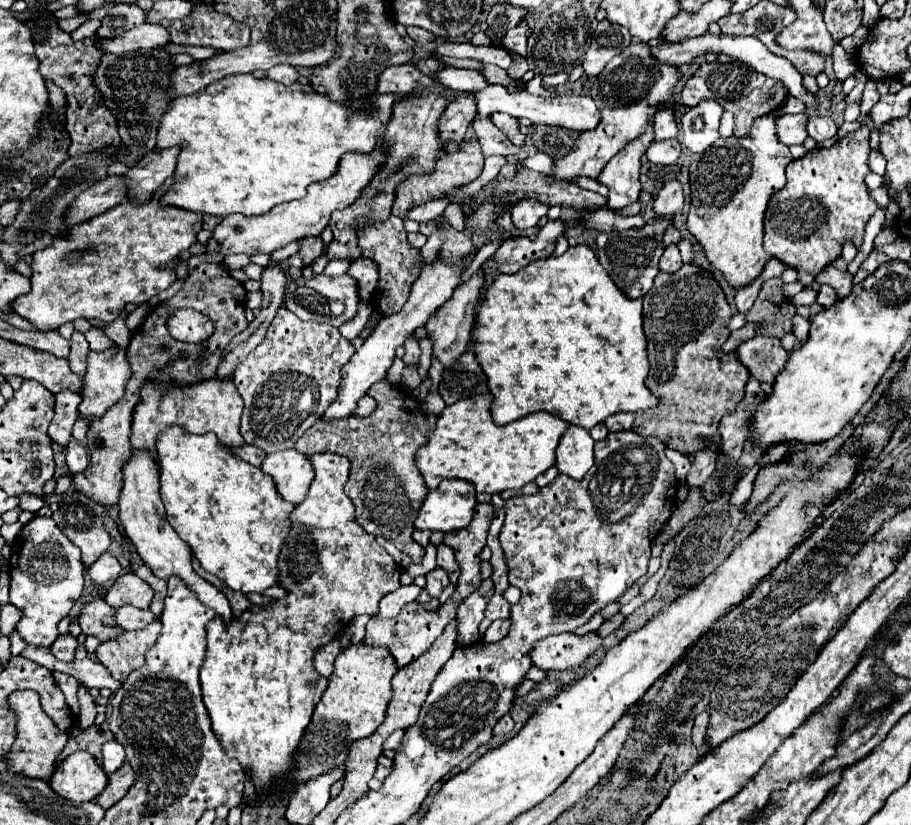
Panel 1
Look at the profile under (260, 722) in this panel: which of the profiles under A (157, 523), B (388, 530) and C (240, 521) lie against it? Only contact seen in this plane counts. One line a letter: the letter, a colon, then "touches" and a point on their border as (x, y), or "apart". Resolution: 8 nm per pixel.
A: touches (223, 620)
B: touches (344, 491)
C: touches (282, 544)

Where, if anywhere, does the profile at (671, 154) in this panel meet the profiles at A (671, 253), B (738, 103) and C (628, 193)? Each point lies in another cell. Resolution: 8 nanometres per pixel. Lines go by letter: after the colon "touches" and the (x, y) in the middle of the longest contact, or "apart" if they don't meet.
A: apart
B: apart
C: touches (648, 147)

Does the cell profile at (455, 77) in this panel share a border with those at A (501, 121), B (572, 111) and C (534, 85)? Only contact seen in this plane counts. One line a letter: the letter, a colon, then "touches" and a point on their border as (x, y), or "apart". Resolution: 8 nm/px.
A: apart
B: touches (480, 88)
C: apart

